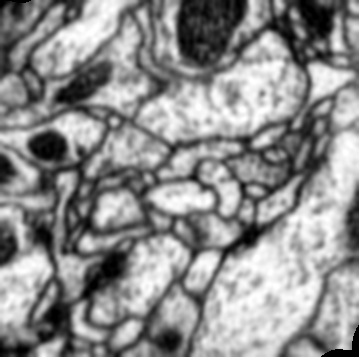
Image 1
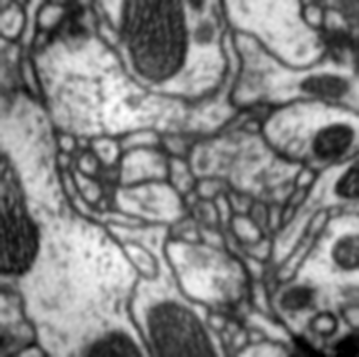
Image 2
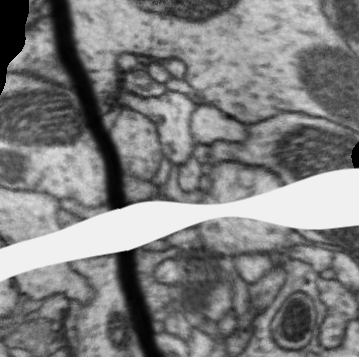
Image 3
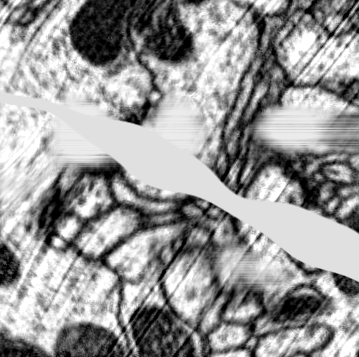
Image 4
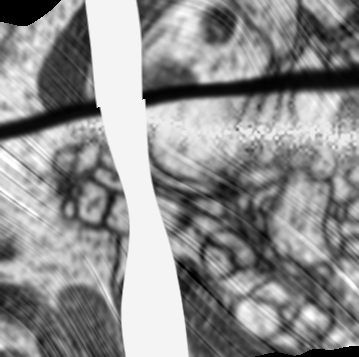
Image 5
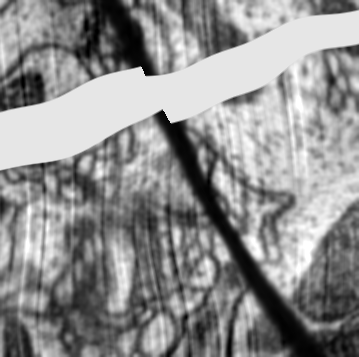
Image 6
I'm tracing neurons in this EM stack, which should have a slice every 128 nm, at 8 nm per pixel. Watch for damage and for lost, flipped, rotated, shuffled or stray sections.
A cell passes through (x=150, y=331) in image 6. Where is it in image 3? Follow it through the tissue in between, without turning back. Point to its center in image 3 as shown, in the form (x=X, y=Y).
(x=348, y=272)

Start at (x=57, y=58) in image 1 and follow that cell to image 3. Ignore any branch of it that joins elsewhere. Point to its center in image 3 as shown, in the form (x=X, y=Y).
(x=29, y=224)

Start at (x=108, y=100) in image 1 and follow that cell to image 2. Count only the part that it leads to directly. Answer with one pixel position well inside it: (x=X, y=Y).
(x=341, y=78)

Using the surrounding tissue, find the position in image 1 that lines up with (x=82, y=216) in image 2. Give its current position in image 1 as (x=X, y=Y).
(x=280, y=214)

